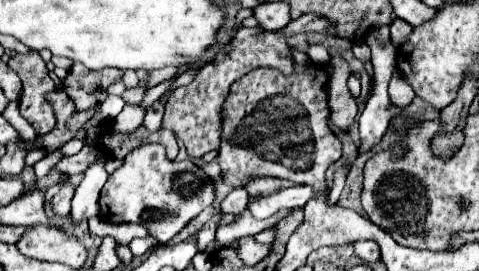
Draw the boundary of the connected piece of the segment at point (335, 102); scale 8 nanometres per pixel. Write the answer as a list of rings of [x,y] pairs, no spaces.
[[[332,55],[330,65],[334,69],[332,79],[330,79],[330,87],[328,87],[330,109],[332,109],[330,121],[334,125],[338,125],[342,131],[348,131],[350,125],[354,123],[354,117],[358,111],[356,99],[350,95],[350,91],[346,87],[346,81],[352,75],[352,69],[340,55]]]

